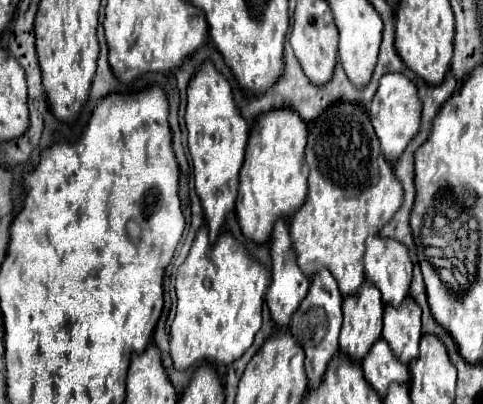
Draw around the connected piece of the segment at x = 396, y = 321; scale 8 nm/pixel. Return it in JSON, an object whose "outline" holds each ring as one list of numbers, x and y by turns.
{"outline":[[406,297,406,301,400,307,388,305,384,313,382,337,394,349,394,355,408,367,410,361,418,355,418,345,422,337,420,315,422,309,412,297]]}

